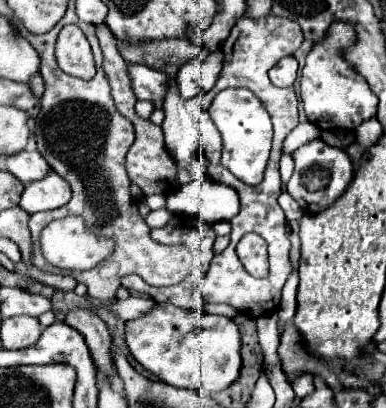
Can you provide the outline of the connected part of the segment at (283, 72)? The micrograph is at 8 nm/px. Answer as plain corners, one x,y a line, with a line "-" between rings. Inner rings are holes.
288,56
288,58
282,58
272,70
270,70
270,82
278,88
288,88
294,84
296,80
296,72
298,72
298,62

